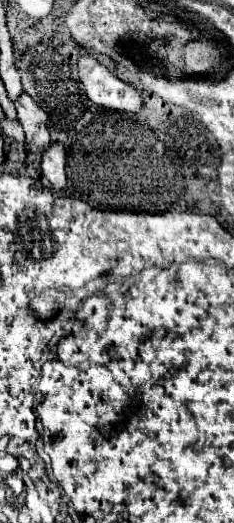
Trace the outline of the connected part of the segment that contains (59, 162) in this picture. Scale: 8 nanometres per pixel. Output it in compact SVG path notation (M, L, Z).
M52 143L50 147L44 149L44 155L42 155L42 173L50 181L54 191L62 191L64 185L66 185L64 165L66 165L66 151L64 151L62 145Z

